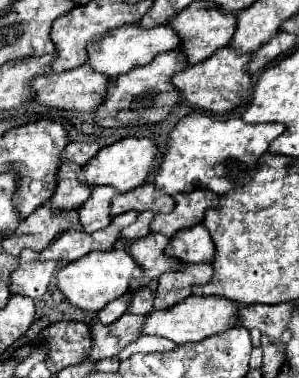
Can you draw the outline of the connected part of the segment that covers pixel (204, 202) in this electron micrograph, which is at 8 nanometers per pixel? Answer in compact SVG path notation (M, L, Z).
M192 190L188 194L174 196L176 206L170 214L156 214L150 222L152 232L160 232L164 236L174 236L176 232L196 226L202 222L204 212L212 206L218 206L218 196L210 190Z

